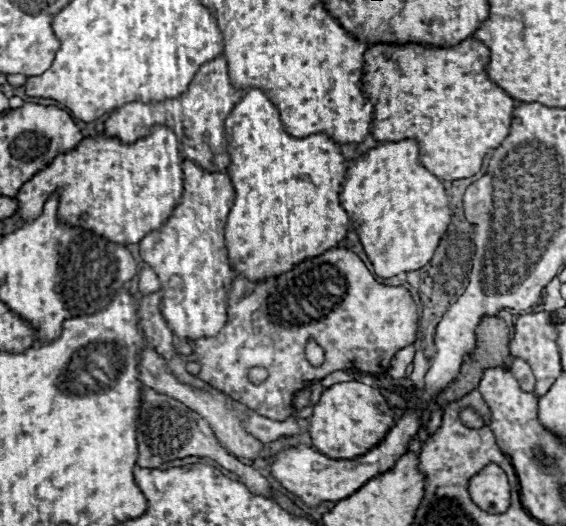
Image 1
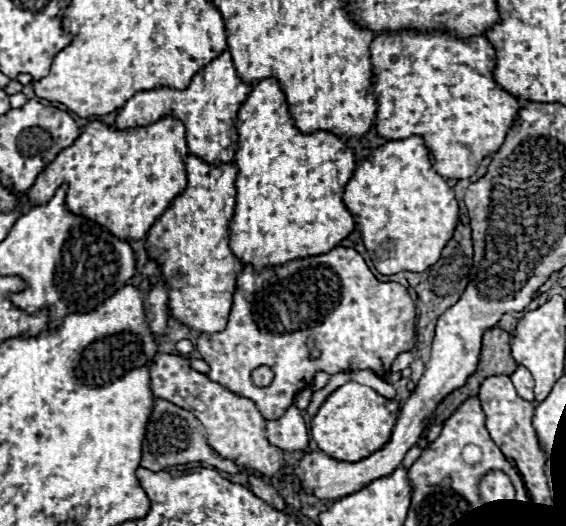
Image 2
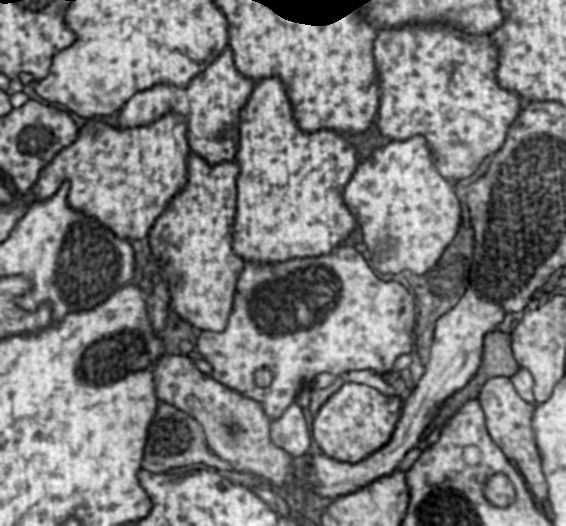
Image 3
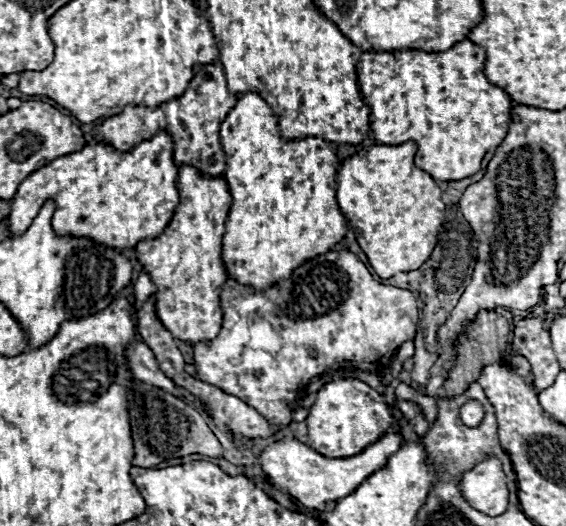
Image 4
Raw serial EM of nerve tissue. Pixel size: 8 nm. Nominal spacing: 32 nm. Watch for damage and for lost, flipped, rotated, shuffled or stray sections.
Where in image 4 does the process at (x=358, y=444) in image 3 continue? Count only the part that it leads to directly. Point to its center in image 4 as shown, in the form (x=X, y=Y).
(x=349, y=416)

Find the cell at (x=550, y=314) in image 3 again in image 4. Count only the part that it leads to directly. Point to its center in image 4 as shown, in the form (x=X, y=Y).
(x=530, y=339)

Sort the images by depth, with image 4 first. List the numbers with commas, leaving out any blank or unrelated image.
4, 1, 2, 3

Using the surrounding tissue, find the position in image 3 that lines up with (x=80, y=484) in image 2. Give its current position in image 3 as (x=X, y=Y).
(x=80, y=484)

